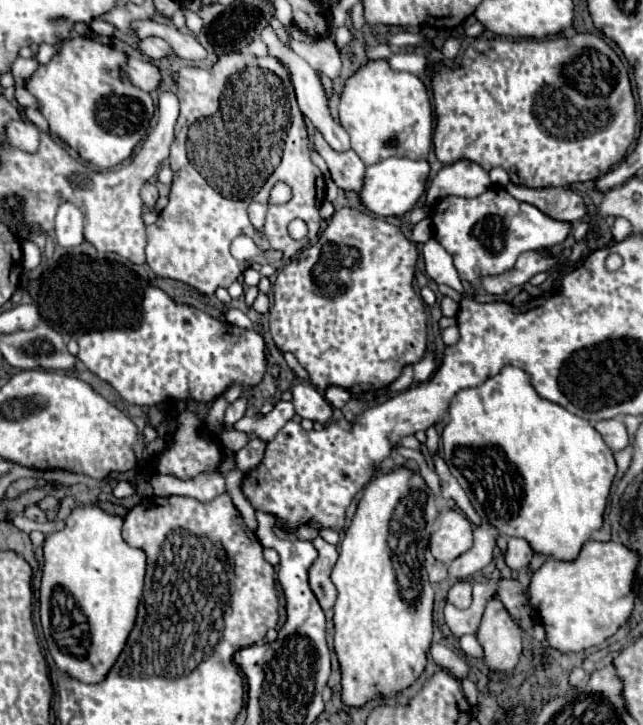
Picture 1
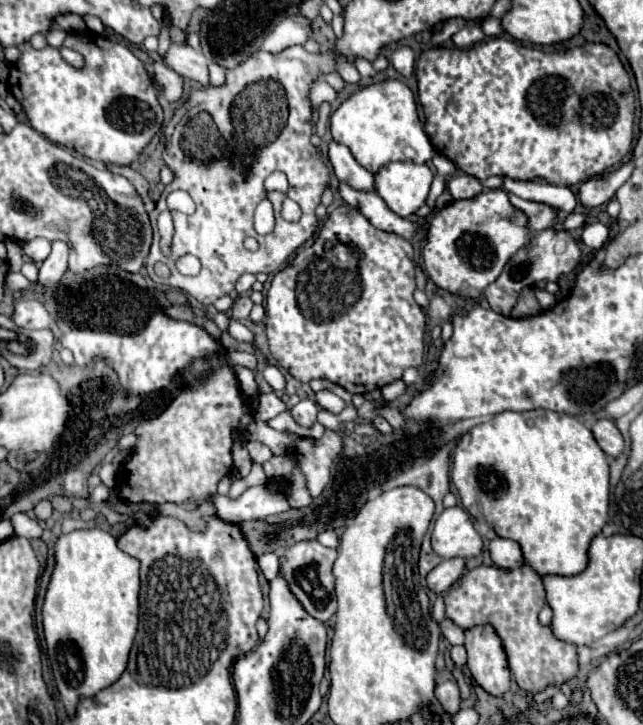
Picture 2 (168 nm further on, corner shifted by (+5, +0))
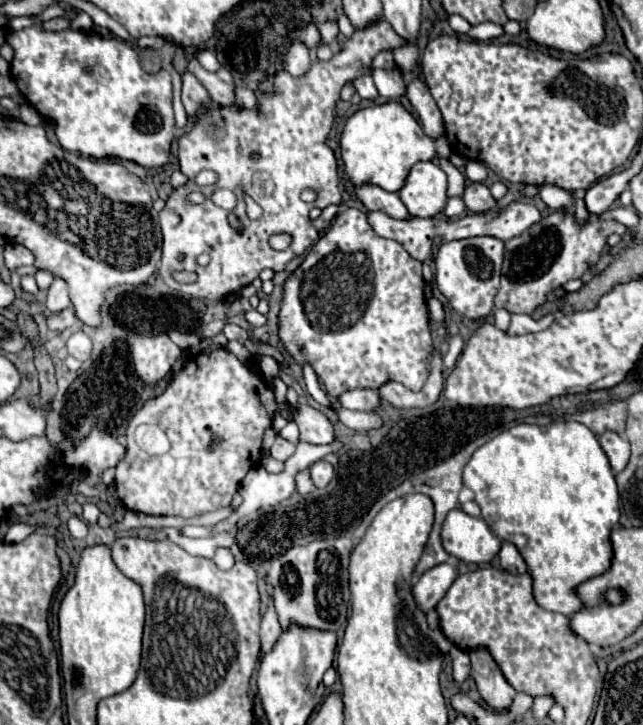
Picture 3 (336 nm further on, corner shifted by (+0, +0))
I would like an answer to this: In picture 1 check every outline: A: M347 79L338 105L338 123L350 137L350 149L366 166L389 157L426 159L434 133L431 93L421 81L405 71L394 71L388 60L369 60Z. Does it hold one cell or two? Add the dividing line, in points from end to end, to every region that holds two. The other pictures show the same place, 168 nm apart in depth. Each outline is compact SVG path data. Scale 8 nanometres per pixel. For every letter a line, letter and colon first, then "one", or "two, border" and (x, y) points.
A: one

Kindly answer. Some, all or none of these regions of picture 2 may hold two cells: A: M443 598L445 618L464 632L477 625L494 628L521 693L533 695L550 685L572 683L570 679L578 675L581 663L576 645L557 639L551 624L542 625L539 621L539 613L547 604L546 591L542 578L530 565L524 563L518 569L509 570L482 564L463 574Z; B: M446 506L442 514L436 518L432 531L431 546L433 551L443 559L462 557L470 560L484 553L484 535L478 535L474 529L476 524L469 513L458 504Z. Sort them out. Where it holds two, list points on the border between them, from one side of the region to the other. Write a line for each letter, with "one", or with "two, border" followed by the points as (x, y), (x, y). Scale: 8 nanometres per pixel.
A: one
B: one

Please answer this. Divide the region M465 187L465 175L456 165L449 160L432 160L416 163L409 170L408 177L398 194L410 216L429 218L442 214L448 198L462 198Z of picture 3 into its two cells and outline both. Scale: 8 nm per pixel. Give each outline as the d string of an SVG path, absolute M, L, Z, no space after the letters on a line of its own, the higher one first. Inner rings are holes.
M437 161L416 163L409 170L408 177L398 192L399 199L410 216L436 217L442 214L447 204L447 185L447 174L441 170Z
M438 160L439 167L447 174L448 185L446 194L448 198L462 198L465 190L465 175L459 170L456 165L453 165L449 160Z

